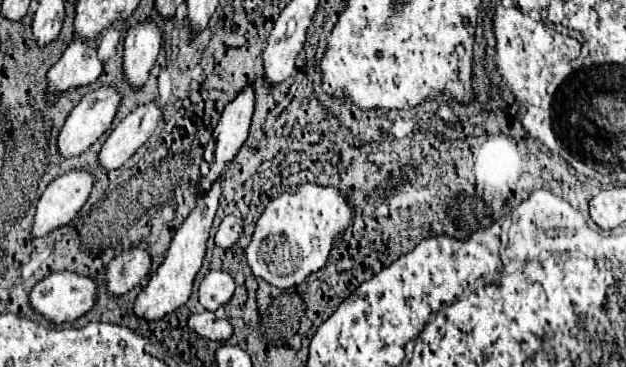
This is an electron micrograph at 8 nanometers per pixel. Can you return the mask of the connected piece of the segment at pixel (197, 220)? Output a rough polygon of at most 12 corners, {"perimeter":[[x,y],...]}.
{"perimeter":[[222,181],[198,197],[134,303],[160,319],[188,301]]}

